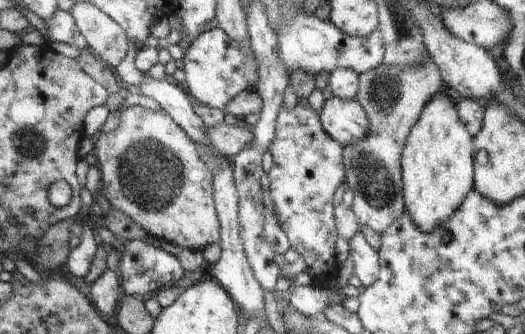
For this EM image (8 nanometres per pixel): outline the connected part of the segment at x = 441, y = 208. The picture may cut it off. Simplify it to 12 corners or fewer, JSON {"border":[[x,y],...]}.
{"border":[[452,97],[424,105],[401,156],[425,233],[473,189],[474,139]]}

